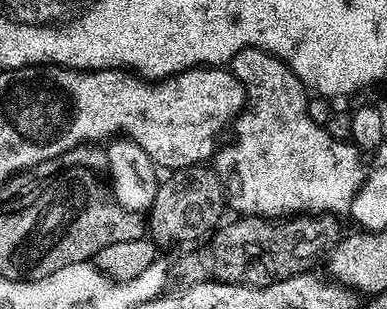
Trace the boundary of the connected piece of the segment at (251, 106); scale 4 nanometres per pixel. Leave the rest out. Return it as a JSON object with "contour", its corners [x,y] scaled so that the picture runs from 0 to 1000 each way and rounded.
{"contour":[[[630,159],[605,178],[597,230],[633,285],[638,324],[633,350],[612,369],[599,408],[602,469],[587,472],[581,485],[574,479],[558,498],[556,544],[563,563],[587,576],[599,673],[605,663],[615,676],[610,686],[623,696],[698,709],[899,693],[912,673],[912,647],[948,583],[948,540],[943,553],[943,521],[933,511],[935,485],[902,456],[866,450],[842,408],[804,379],[788,278],[718,184],[677,159]]]}

